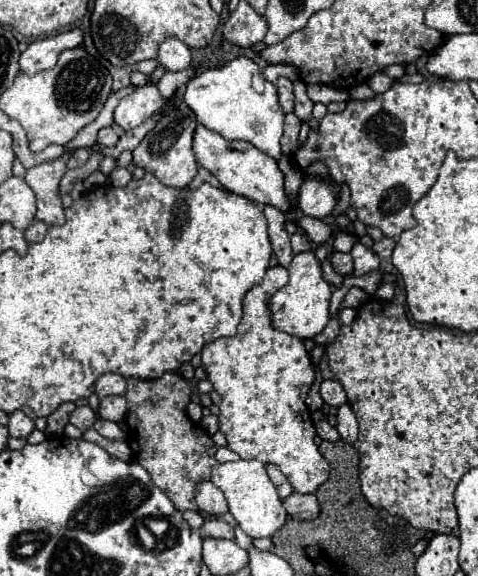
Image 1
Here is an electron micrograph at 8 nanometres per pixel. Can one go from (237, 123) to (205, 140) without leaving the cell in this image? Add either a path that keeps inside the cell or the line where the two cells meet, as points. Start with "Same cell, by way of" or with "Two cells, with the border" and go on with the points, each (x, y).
Two cells, with the border (198, 124), (204, 125), (207, 129), (215, 131), (215, 133), (220, 133), (229, 141), (248, 141), (263, 153), (278, 160)

